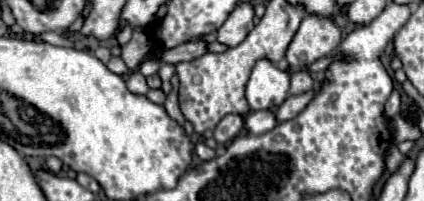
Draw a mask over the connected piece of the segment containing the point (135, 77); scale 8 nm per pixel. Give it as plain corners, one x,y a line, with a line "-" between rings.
132,71
128,75
128,81
126,81
128,89
132,93
138,93
138,95
146,95
148,93
148,85
146,85
146,77
140,73
140,71

